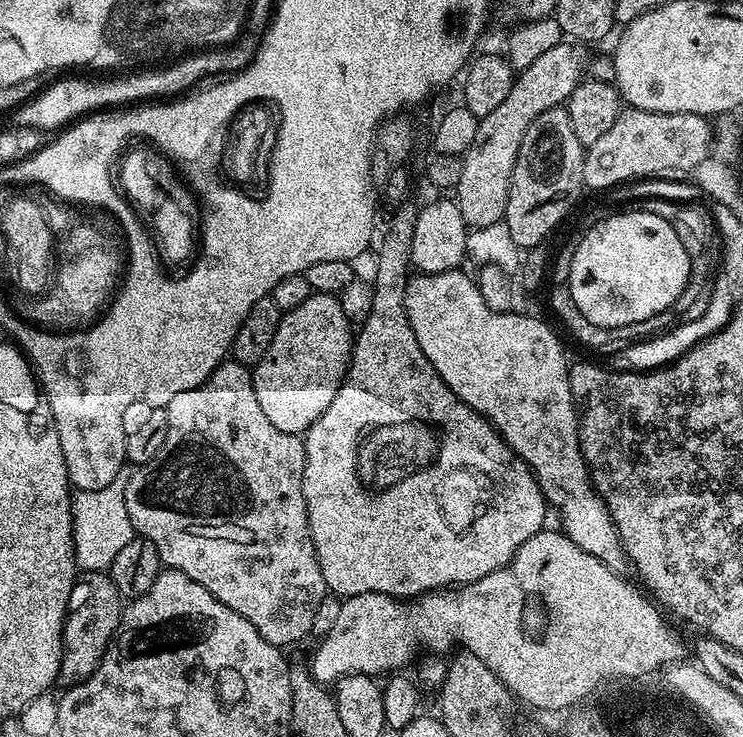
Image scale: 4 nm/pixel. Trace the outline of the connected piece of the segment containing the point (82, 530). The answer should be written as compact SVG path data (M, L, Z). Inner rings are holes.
M127 467L120 468L110 482L102 490L90 490L89 492L77 491L72 498L72 549L76 551L77 565L84 572L104 572L114 562L114 557L118 555L118 550L126 546L126 542L134 539L134 529L130 522L130 514L126 510L126 486L130 475Z

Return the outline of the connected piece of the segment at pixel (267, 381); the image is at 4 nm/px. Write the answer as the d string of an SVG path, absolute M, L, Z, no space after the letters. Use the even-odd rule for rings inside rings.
M313 292L302 306L294 306L294 310L283 313L278 322L278 331L274 333L274 342L270 342L270 350L254 365L252 381L254 394L258 394L258 406L278 430L307 433L312 423L334 402L334 394L345 382L348 365L352 363L352 346L354 343L354 325L342 314L339 295L331 292Z

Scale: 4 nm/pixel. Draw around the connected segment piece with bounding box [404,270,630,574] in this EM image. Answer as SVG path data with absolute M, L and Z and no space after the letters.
M453 270L450 272L430 272L427 274L416 274L409 279L404 288L404 309L406 318L410 322L410 330L414 330L414 338L418 338L418 346L422 346L422 354L434 366L434 370L444 379L446 386L452 393L464 404L469 404L475 412L480 413L485 420L491 422L492 427L504 437L506 443L512 447L512 451L528 463L532 473L536 475L538 486L542 490L545 501L549 505L556 507L556 512L560 515L562 531L564 535L569 536L579 548L586 550L586 554L594 554L594 558L601 560L610 570L624 574L629 571L630 562L623 552L616 527L612 521L612 515L608 512L608 507L604 504L601 496L597 496L596 487L592 485L592 478L588 475L588 464L584 461L584 455L580 449L580 426L578 423L578 413L576 410L576 401L572 398L572 387L570 386L570 360L564 357L564 348L560 345L558 337L552 333L552 328L548 324L543 324L536 316L519 316L516 310L507 312L495 312L491 304L482 298L479 283L472 280L464 273L464 270Z

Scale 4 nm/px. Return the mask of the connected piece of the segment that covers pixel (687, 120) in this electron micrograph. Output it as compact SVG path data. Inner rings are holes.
M625 107L618 114L618 118L614 118L614 126L610 126L610 130L606 130L606 134L602 134L602 138L598 138L598 142L594 142L594 146L590 146L584 153L584 187L591 188L612 188L615 184L620 184L623 180L629 182L639 181L641 178L660 178L665 174L676 174L672 172L688 172L691 168L696 168L704 159L709 159L710 149L713 147L713 125L709 123L703 116L695 116L689 112L647 112L641 108Z

